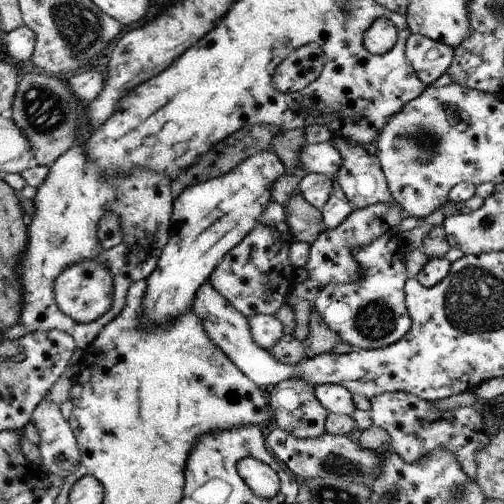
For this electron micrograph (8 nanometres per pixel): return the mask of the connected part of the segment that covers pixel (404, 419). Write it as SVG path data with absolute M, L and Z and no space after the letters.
M384 392L369 400L373 423L391 435L389 440L391 448L406 464L420 460L423 454L428 454L432 450L445 448L454 453L466 476L476 480L474 456L476 452L485 448L492 438L488 435L480 407L462 407L444 412L438 410L433 402L422 400L408 392Z

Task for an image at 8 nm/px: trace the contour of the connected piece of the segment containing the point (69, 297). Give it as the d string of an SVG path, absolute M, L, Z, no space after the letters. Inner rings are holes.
M84 260L84 262L72 264L70 268L66 268L66 272L62 272L62 276L58 276L54 288L57 304L61 307L62 312L78 323L90 323L96 318L100 318L112 306L114 292L112 274L110 274L108 266L100 260Z

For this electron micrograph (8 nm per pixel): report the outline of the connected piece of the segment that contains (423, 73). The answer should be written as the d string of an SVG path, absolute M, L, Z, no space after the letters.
M412 32L405 47L405 55L414 72L426 85L431 85L449 70L454 51L440 40L426 38Z

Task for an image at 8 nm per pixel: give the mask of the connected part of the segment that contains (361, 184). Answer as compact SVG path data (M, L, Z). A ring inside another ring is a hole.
M334 136L330 140L330 144L340 152L342 164L337 172L338 184L354 209L366 208L376 202L378 204L396 204L395 198L390 194L388 181L377 155L369 154L363 145L352 144L343 137Z

